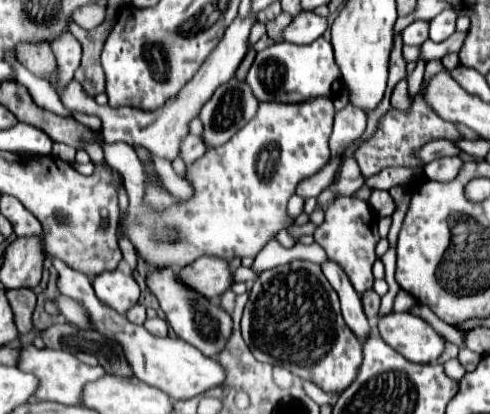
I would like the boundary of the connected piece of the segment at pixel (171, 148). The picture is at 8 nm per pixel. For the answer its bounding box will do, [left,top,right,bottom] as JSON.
[46,16,256,160]

